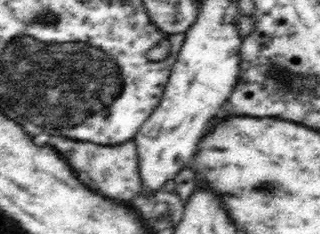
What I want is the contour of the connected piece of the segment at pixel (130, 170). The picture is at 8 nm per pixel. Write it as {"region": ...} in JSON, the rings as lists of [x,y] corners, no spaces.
{"region":[[[43,133],[43,135],[37,135],[33,141],[37,145],[51,145],[53,149],[57,149],[59,155],[63,155],[63,159],[75,171],[85,171],[101,189],[99,193],[103,193],[105,197],[111,197],[115,201],[117,199],[119,201],[132,201],[143,196],[144,185],[142,185],[140,175],[138,175],[138,153],[136,143],[133,140],[117,144],[117,147],[103,147],[103,145],[81,143],[81,141],[73,141],[73,139],[65,139],[65,137],[49,137]]]}

